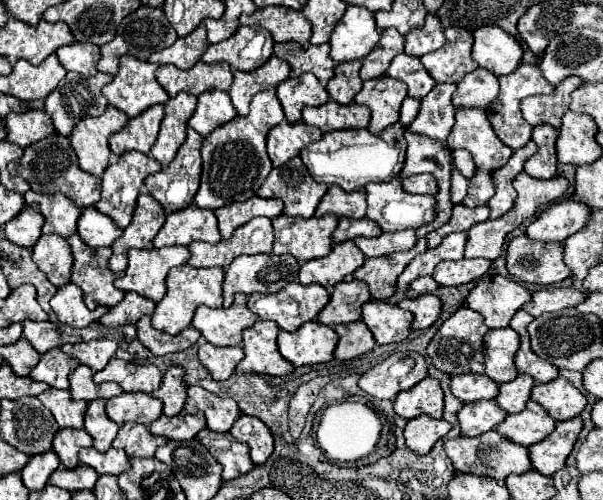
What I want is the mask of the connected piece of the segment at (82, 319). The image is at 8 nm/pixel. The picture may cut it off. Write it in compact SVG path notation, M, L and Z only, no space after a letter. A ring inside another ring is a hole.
M72 282L58 288L56 296L50 300L50 306L62 324L74 328L84 328L108 312L108 306L98 306L98 310L88 310L82 300L82 290Z

